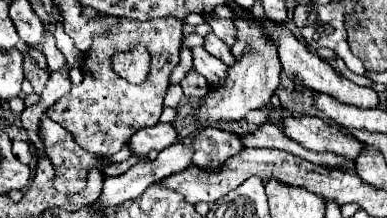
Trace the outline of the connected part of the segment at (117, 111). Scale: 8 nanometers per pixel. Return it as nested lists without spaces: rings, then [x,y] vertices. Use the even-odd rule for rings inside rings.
[[[117,17],[115,25],[109,25],[105,35],[93,37],[89,51],[83,55],[83,63],[79,67],[83,81],[73,85],[65,97],[49,107],[47,117],[65,127],[85,151],[103,157],[117,153],[127,143],[131,133],[137,133],[139,129],[151,127],[159,121],[169,86],[169,73],[180,62],[183,25],[185,23],[177,17],[161,17],[151,21]],[[142,35],[145,35],[145,47],[151,56],[151,71],[143,83],[131,85],[113,71],[111,59],[115,53],[129,51],[135,45],[136,38],[138,43],[142,43]]]

